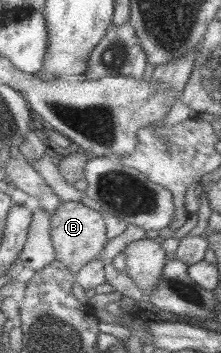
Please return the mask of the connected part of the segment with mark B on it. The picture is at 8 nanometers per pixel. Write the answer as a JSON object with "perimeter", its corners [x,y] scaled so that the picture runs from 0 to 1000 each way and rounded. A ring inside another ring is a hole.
{"perimeter":[[[281,569],[249,606],[226,615],[226,643],[249,734],[330,776],[430,737],[489,688],[471,606],[367,569]]]}

